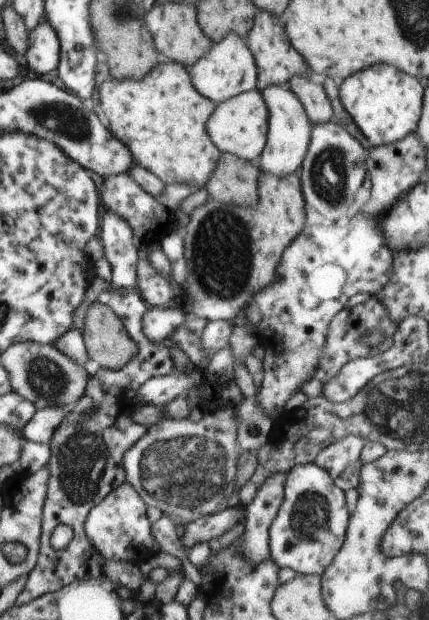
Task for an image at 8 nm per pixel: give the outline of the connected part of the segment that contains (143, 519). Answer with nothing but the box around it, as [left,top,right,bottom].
[84,481,157,564]

